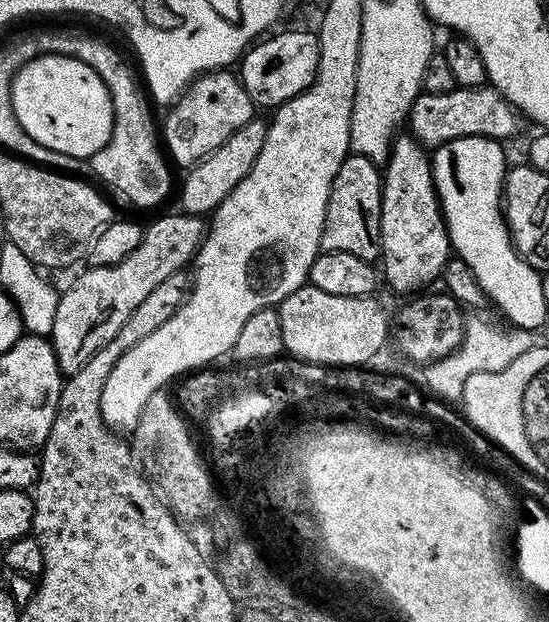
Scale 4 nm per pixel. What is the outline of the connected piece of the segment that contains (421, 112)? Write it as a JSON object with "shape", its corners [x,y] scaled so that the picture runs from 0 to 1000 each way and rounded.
{"shape":[[[831,138],[818,151],[770,148],[752,164],[745,182],[747,217],[772,240],[791,241],[825,222],[882,219],[893,225],[923,228],[945,212],[947,182],[931,166],[893,138],[842,141]]]}

